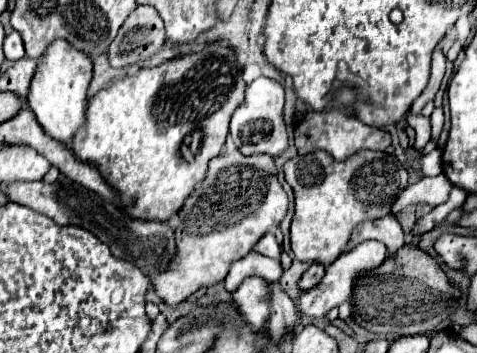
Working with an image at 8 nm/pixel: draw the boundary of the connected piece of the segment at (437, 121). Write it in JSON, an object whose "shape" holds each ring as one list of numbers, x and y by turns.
{"shape":[[436,107,434,109,434,113,430,115,430,121,432,121,432,139,438,141,440,131,442,131,442,125,444,125,444,111,442,111,442,107]]}

